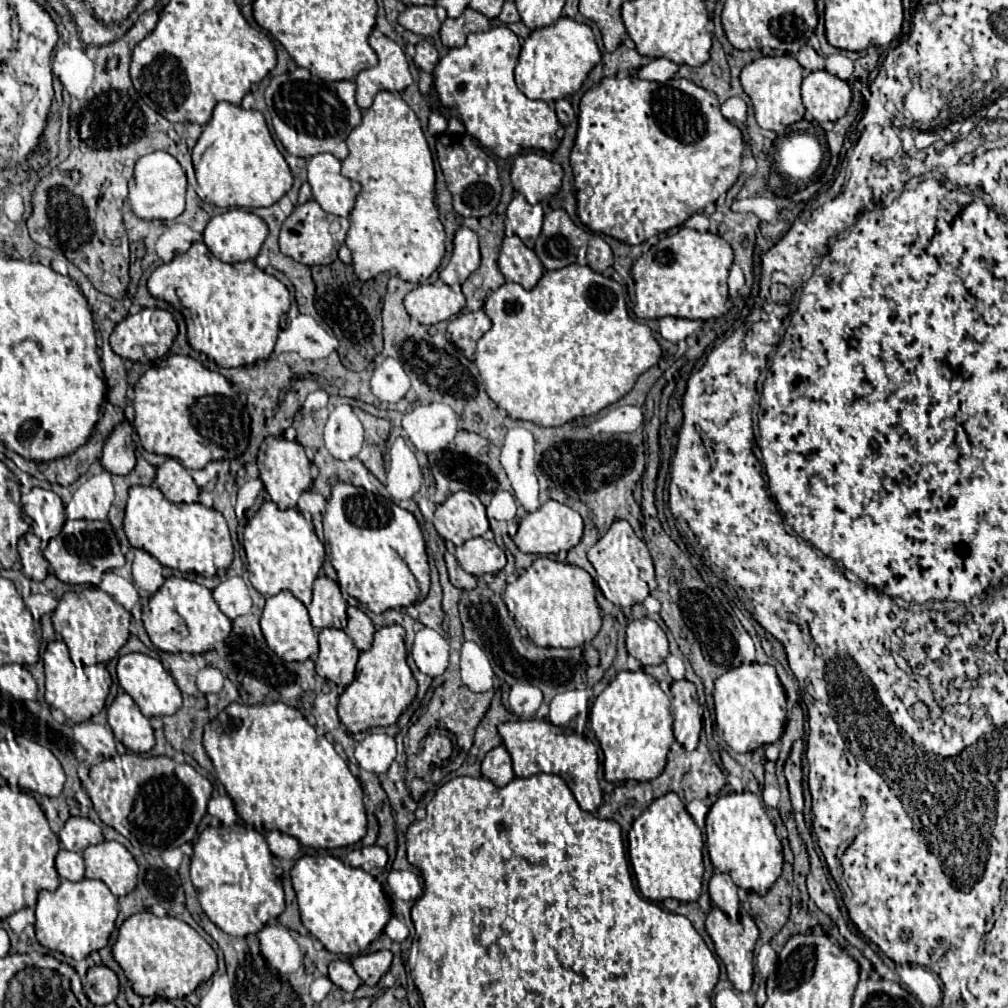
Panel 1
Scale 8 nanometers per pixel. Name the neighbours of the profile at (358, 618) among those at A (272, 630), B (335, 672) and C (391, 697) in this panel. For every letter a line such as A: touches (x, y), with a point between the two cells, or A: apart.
A: apart
B: touches (351, 639)
C: touches (371, 644)

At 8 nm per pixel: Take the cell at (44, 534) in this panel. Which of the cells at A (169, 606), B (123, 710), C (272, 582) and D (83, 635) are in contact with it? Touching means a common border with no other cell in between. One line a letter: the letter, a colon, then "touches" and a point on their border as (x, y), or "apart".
A: apart
B: apart
C: apart
D: apart

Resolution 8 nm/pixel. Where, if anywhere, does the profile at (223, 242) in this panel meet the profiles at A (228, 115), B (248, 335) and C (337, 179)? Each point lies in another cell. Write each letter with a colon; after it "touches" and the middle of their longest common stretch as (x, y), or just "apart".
A: touches (234, 208)
B: touches (224, 261)
C: apart

